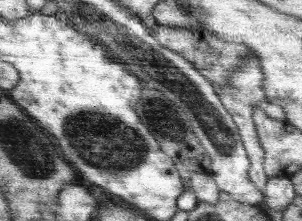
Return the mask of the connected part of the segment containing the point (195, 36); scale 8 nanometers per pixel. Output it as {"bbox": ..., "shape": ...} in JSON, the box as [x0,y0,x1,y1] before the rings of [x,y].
{"bbox":[155,24,269,192],"shape":[[[159,24],[155,33],[155,38],[161,44],[187,56],[201,72],[201,75],[207,76],[212,82],[220,100],[223,101],[224,108],[235,121],[241,140],[244,141],[244,148],[247,149],[248,158],[251,160],[251,170],[248,172],[248,176],[251,177],[252,183],[263,192],[269,179],[264,171],[264,149],[259,139],[259,133],[256,131],[254,114],[257,107],[266,105],[269,99],[263,88],[265,75],[259,55],[256,55],[255,51],[250,51],[248,47],[244,46],[244,43],[231,43],[228,40],[220,39],[220,36],[215,35],[212,31],[205,31],[200,27],[183,28]]]}

